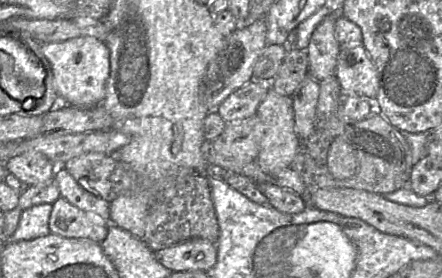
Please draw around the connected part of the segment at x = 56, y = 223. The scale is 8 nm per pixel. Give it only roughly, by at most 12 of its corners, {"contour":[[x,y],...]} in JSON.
{"contour":[[60,196],[52,204],[50,233],[101,243],[108,225]]}

